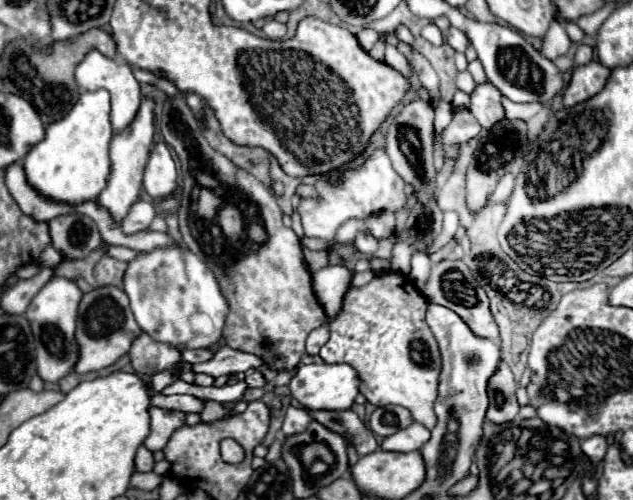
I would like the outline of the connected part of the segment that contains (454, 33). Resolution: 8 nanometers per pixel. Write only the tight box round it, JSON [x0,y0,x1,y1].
[445,28,467,52]

